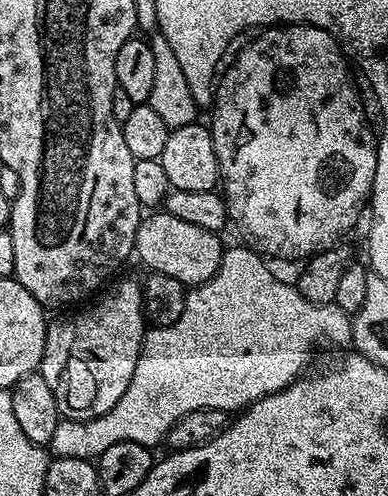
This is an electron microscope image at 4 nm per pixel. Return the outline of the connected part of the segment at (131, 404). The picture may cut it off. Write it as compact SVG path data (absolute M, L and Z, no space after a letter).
M228 246L221 257L221 265L217 265L217 273L213 273L213 277L209 277L209 281L194 284L188 290L187 300L185 301L185 313L181 313L181 317L177 317L177 321L173 325L168 327L152 326L144 334L143 344L137 357L137 369L133 369L133 377L129 377L129 389L125 389L125 393L121 393L121 401L117 401L117 405L113 405L113 409L109 409L109 413L101 413L101 417L93 417L92 419L60 418L57 430L53 432L53 437L49 444L49 451L52 456L77 457L78 459L95 461L98 460L101 453L105 453L105 449L111 448L112 445L121 445L121 441L133 441L142 447L158 448L158 443L162 444L166 440L169 429L173 429L173 425L177 425L177 421L181 421L181 417L185 417L185 413L193 413L197 409L221 409L228 413L238 413L244 407L249 407L252 403L261 401L265 397L285 389L290 383L300 378L305 371L303 366L310 361L311 354L314 353L315 346L318 343L327 342L331 347L343 347L345 345L347 347L351 343L352 316L347 314L345 309L339 308L335 302L314 303L305 297L301 297L298 286L291 284L290 287L285 280L278 279L267 268L268 260L260 252L252 249L250 246L242 246Z

